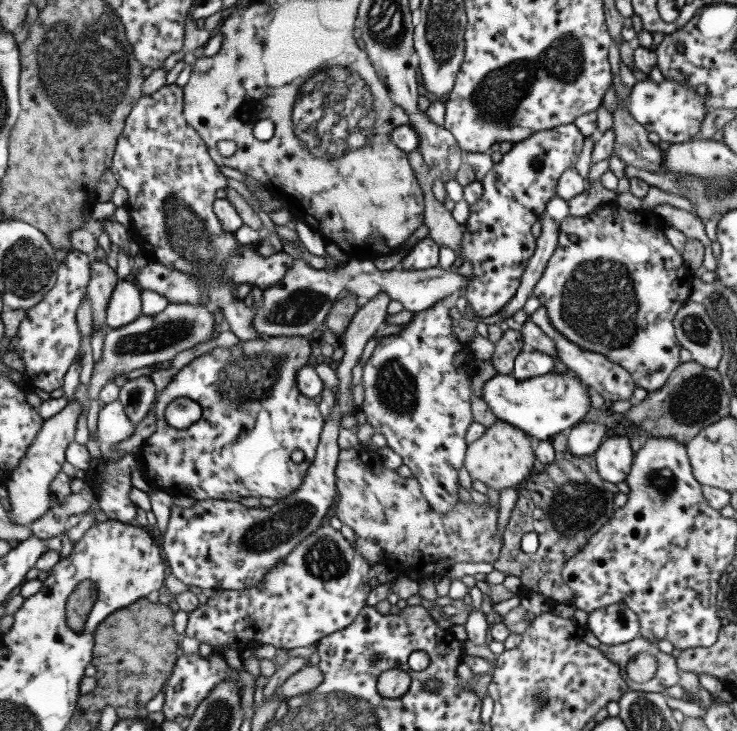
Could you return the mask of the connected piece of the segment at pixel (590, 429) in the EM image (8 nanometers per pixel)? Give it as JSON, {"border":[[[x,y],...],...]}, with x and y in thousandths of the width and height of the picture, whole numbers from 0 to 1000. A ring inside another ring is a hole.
{"border":[[[803,576],[787,577],[768,590],[771,616],[776,624],[802,624],[824,598],[820,581]]]}

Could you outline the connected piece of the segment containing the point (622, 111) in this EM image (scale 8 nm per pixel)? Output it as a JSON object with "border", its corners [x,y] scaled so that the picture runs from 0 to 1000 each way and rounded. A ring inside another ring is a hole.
{"border":[[[841,142],[832,156],[833,211],[849,226],[893,234],[901,207],[879,192],[881,181],[866,168],[849,144]]]}

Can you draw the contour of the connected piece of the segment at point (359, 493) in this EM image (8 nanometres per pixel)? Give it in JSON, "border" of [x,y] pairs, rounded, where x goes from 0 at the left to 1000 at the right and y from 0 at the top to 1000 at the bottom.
{"border":[[[494,611],[461,614],[455,643],[459,673],[456,706],[464,717],[471,717],[482,726],[483,741],[479,747],[488,759],[499,765],[503,777],[518,767],[537,781],[537,788],[551,788],[569,796],[579,789],[604,787],[604,781],[619,769],[670,770],[676,766],[682,746],[681,732],[674,725],[677,694],[666,692],[662,687],[654,692],[642,685],[631,689],[624,684],[613,699],[597,706],[575,681],[570,659],[564,654],[547,654],[537,643],[524,640],[516,624],[513,635],[509,635],[507,627],[510,624]]]}

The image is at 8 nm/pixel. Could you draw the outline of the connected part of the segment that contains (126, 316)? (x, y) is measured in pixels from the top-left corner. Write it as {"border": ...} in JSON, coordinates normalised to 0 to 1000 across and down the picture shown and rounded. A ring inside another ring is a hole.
{"border":[[[170,383],[156,394],[144,421],[144,445],[160,450],[183,440],[193,431],[191,399]]]}

